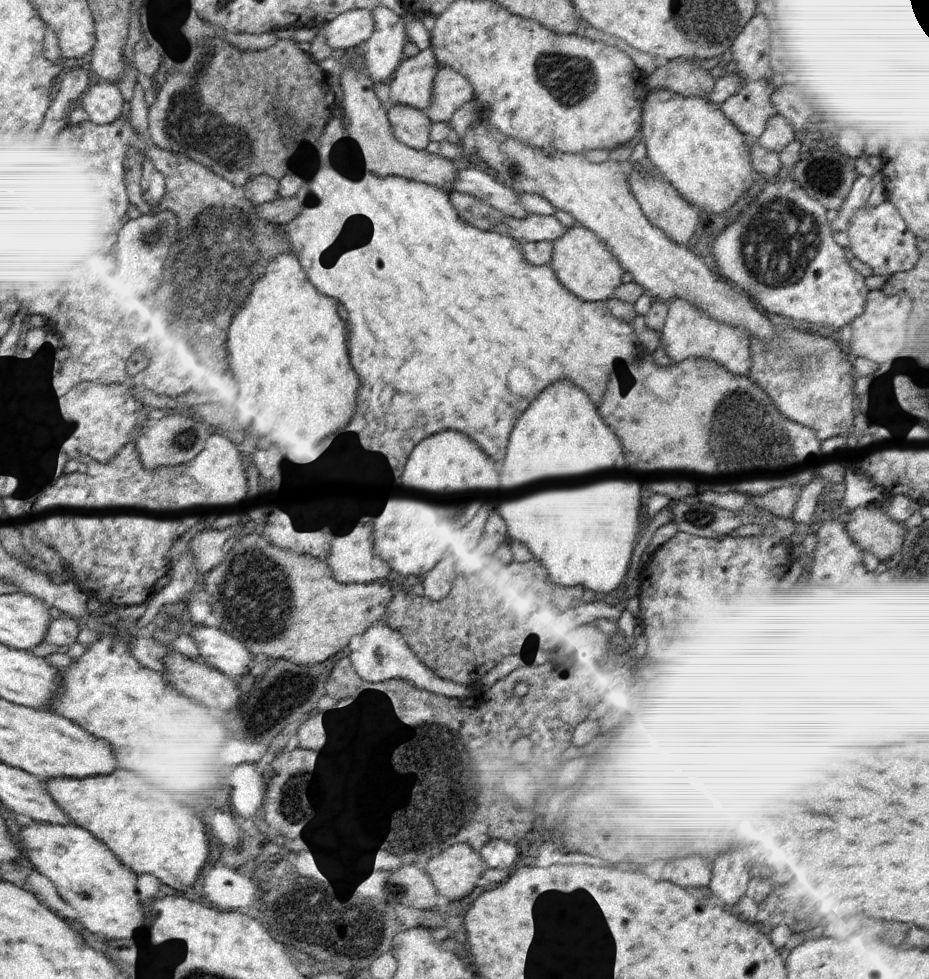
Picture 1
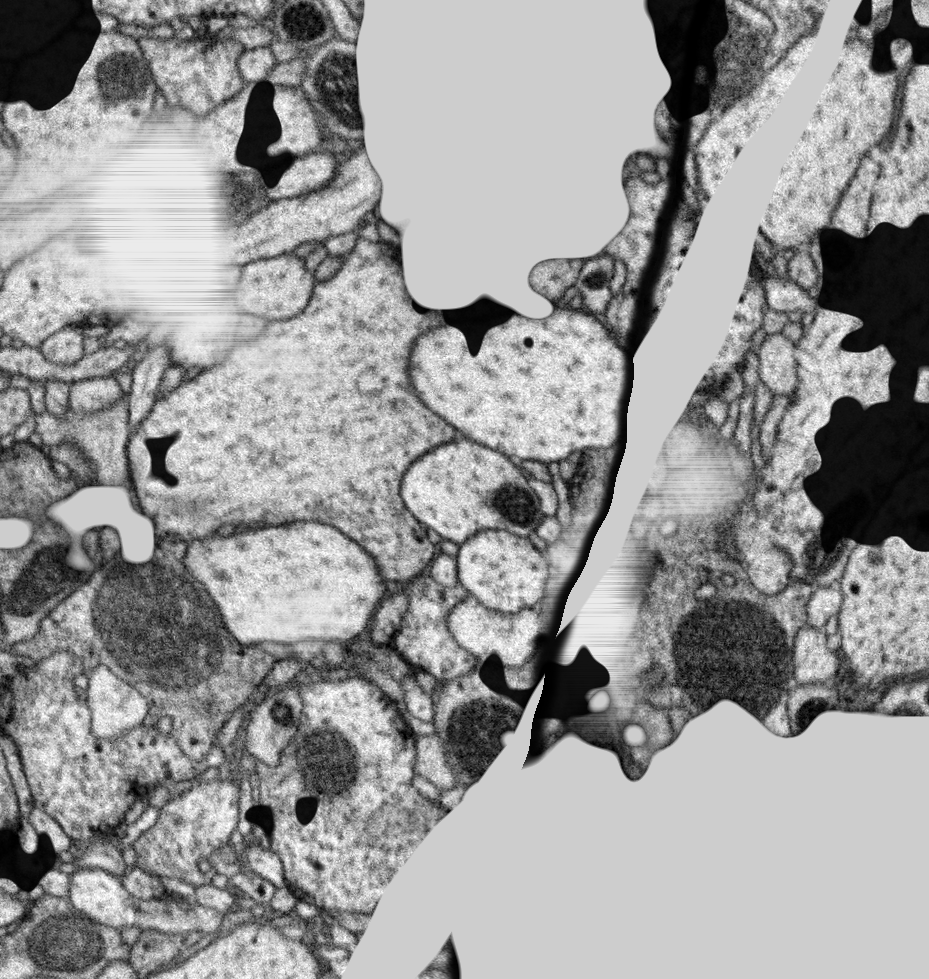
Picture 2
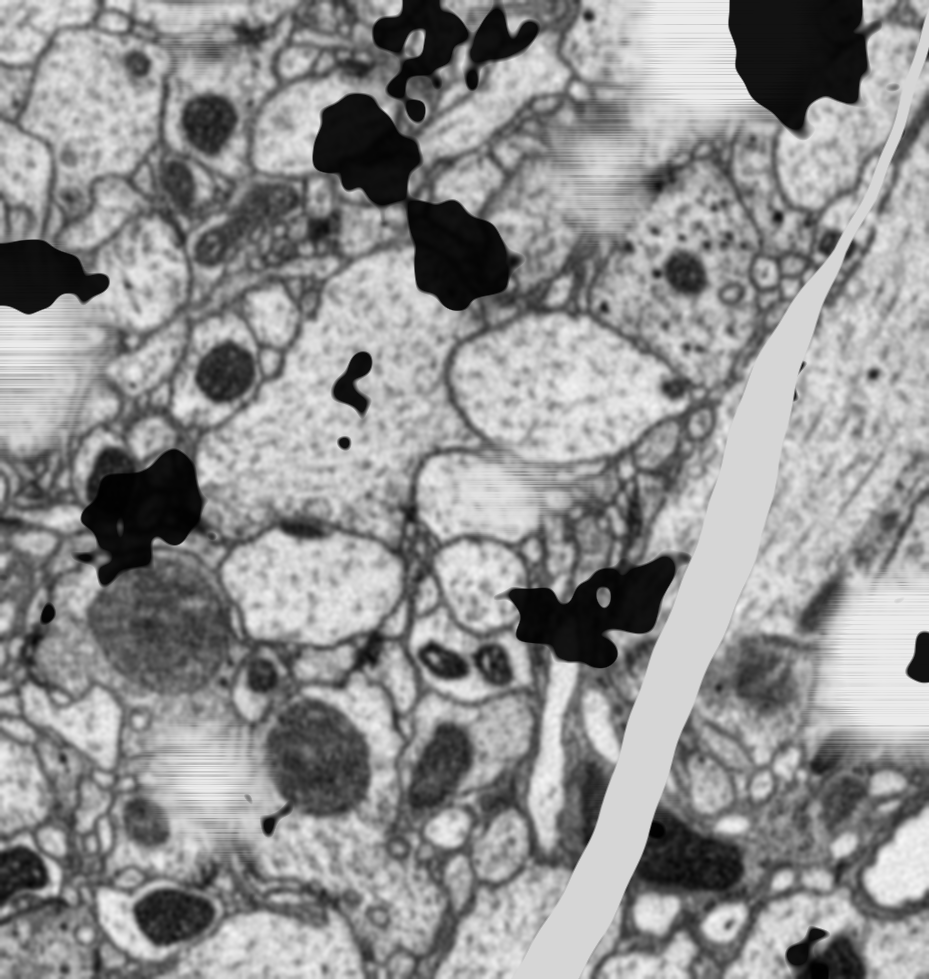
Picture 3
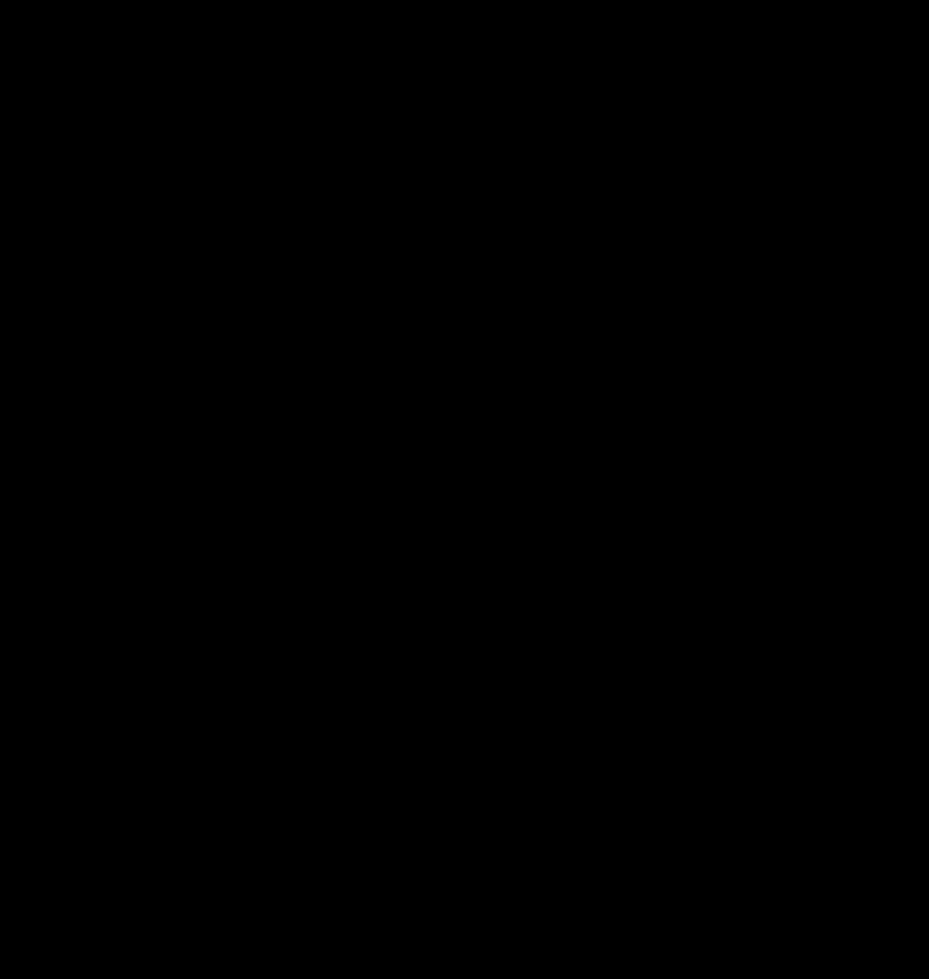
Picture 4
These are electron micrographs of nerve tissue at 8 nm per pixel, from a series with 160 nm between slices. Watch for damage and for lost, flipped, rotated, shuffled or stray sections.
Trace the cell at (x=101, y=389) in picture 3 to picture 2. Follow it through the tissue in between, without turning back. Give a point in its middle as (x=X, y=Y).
(x=64, y=348)

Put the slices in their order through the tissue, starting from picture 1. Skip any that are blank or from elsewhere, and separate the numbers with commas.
1, 2, 3

